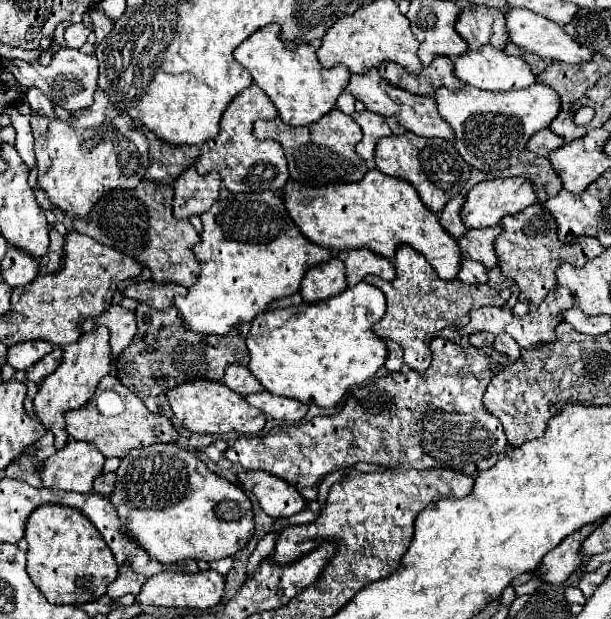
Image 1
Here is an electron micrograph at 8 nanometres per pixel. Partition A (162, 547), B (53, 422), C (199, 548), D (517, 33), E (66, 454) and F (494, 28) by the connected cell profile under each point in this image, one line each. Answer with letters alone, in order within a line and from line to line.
A C
B
D
E
F

